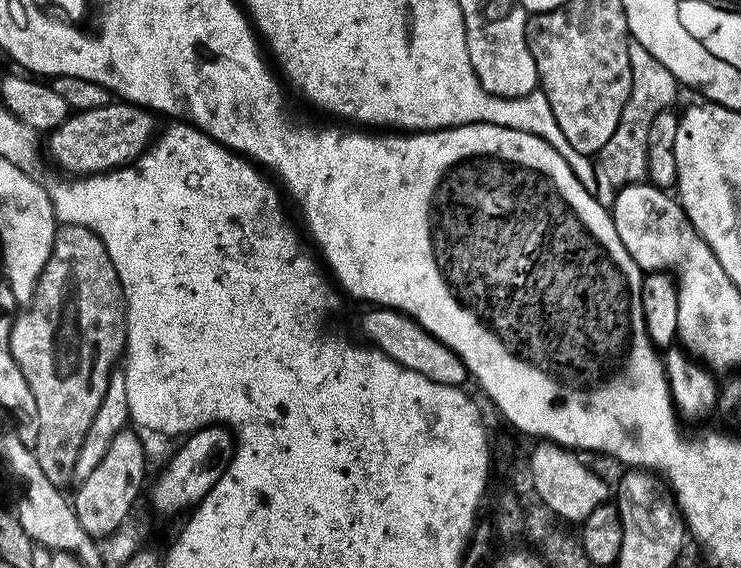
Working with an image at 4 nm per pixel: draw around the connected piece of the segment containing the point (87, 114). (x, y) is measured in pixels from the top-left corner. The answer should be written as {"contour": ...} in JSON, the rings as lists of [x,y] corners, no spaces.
{"contour":[[[113,102],[98,106],[98,110],[72,112],[57,128],[51,129],[48,152],[61,168],[61,173],[73,177],[94,176],[97,172],[111,172],[113,168],[131,165],[144,155],[157,135],[157,117],[146,108],[127,102]]]}

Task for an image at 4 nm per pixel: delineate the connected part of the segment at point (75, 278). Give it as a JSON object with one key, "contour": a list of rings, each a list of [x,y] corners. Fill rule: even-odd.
{"contour":[[[66,224],[57,227],[56,237],[52,243],[52,253],[46,262],[46,266],[42,270],[42,274],[36,283],[36,289],[32,295],[32,299],[28,301],[24,312],[15,317],[12,322],[12,330],[8,333],[8,345],[12,351],[12,357],[16,360],[16,365],[22,370],[25,378],[36,378],[46,390],[48,394],[56,394],[56,406],[66,406],[66,408],[90,408],[93,414],[98,414],[98,406],[102,406],[102,398],[108,393],[112,376],[112,367],[117,367],[118,361],[121,359],[122,353],[126,348],[126,305],[124,302],[124,291],[120,289],[120,280],[116,277],[116,271],[111,260],[107,256],[97,255],[96,264],[92,261],[92,256],[88,251],[91,248],[99,249],[101,242],[98,237],[88,228],[83,228],[77,224]]]}

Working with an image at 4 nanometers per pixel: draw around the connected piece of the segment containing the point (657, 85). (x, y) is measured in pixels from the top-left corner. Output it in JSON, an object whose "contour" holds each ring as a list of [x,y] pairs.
{"contour":[[[629,39],[628,53],[630,54],[630,74],[632,75],[632,89],[628,95],[626,106],[618,118],[618,126],[614,134],[610,134],[610,142],[602,146],[598,154],[600,172],[613,184],[613,189],[619,190],[628,185],[639,184],[648,175],[646,162],[646,134],[650,134],[650,122],[659,112],[667,112],[676,100],[678,81],[642,42]]]}

